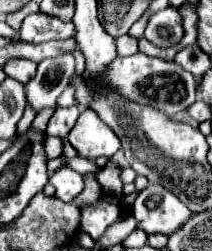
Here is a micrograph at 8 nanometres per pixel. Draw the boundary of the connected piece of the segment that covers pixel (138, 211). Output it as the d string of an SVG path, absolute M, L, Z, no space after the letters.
M149 184L133 202L133 216L147 234L173 234L191 216L191 210L161 184Z

